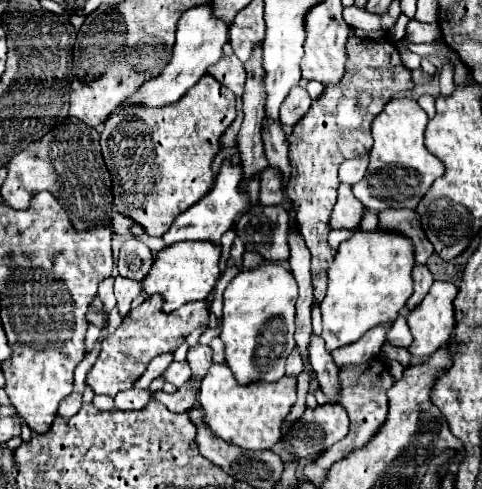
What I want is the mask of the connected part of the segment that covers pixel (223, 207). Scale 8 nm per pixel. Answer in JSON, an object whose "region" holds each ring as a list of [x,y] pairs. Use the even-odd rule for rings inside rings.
{"region":[[[224,162],[220,174],[216,176],[216,184],[210,190],[210,194],[204,196],[198,204],[190,206],[186,212],[182,212],[174,220],[170,230],[162,236],[164,244],[172,246],[172,244],[182,242],[182,240],[204,240],[204,242],[220,244],[220,238],[228,232],[234,216],[246,208],[246,196],[242,196],[240,190],[238,190],[240,180],[242,180],[242,168],[240,166],[232,166],[230,162]]]}

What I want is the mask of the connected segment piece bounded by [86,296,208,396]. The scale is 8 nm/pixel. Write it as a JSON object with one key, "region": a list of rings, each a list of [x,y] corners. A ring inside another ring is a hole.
{"region":[[[152,296],[138,308],[132,308],[130,314],[120,324],[120,328],[102,342],[102,352],[96,364],[92,366],[92,370],[88,372],[86,384],[94,390],[94,394],[116,396],[118,392],[132,388],[132,384],[144,374],[152,358],[164,352],[174,352],[192,330],[206,326],[206,324],[208,324],[208,310],[204,302],[186,304],[170,314],[164,314],[162,298]]]}

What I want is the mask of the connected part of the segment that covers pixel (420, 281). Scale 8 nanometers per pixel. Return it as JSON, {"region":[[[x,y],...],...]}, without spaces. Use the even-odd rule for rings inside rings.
{"region":[[[416,264],[412,270],[412,280],[414,280],[414,294],[408,300],[408,308],[414,308],[414,304],[420,304],[420,300],[428,294],[428,288],[432,286],[434,278],[430,274],[430,270],[424,264]]]}

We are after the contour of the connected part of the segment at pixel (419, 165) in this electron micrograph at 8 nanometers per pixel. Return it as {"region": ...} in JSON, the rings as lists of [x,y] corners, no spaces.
{"region":[[[412,98],[390,100],[382,114],[374,118],[372,136],[374,146],[370,152],[370,166],[364,178],[352,186],[354,196],[374,212],[386,208],[416,208],[418,200],[428,192],[432,182],[442,176],[444,164],[424,146],[424,130],[428,124],[426,112]]]}

